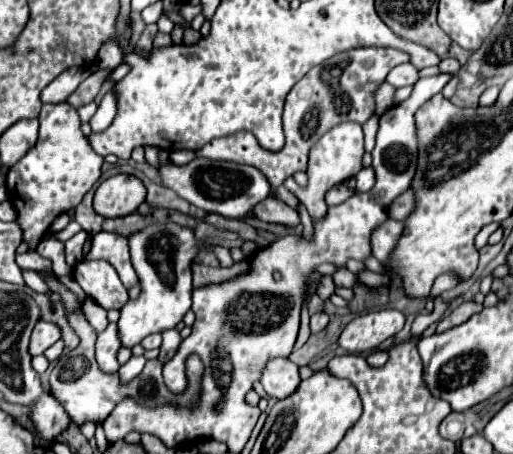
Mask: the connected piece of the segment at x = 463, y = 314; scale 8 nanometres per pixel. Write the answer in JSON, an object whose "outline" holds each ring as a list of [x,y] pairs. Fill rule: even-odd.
{"outline":[[[465,301],[465,303],[461,303],[459,307],[455,307],[455,309],[451,311],[451,315],[443,317],[443,319],[437,323],[437,331],[441,333],[441,331],[447,331],[447,329],[451,329],[451,327],[455,327],[455,325],[461,325],[463,321],[467,321],[471,315],[479,313],[481,309],[483,309],[483,305],[479,305],[479,303],[475,303],[475,301]]]}

